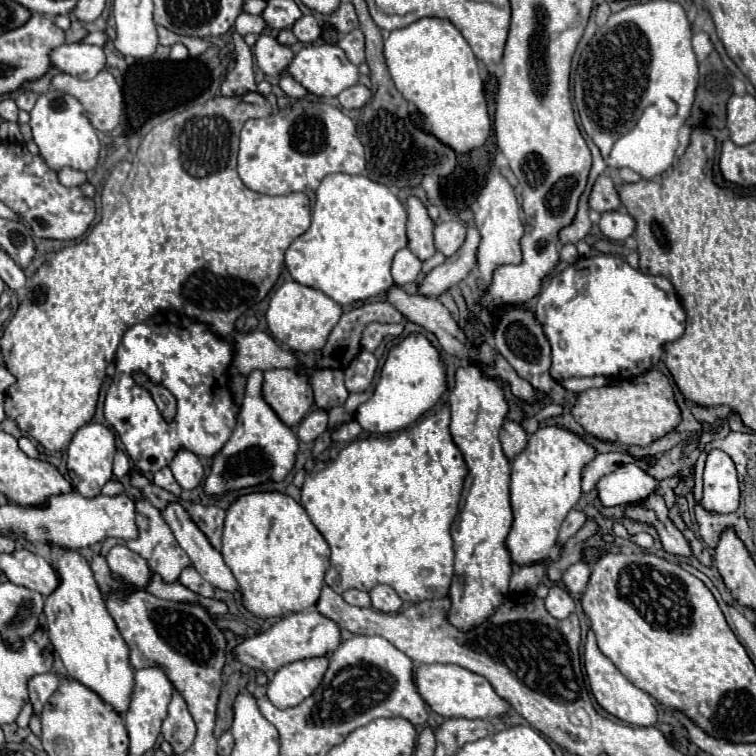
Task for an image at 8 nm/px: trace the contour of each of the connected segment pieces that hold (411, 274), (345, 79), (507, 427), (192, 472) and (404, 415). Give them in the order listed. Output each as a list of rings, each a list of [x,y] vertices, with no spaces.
[[[401,249],[401,251],[397,251],[397,255],[393,259],[391,275],[397,285],[413,283],[421,275],[421,261],[409,249]]]
[[[305,45],[289,63],[287,67],[289,75],[303,85],[309,93],[317,95],[317,97],[335,97],[339,95],[343,89],[355,85],[359,81],[359,71],[357,65],[353,65],[347,55],[343,53],[341,47],[337,45]]]
[[[505,421],[503,423],[499,439],[501,439],[501,445],[503,445],[503,453],[509,461],[513,461],[515,455],[521,453],[523,447],[527,445],[527,435],[521,429],[521,425],[515,423],[515,421]]]
[[[181,449],[175,455],[169,469],[175,471],[175,481],[183,489],[195,489],[203,481],[203,473],[205,473],[199,457],[195,453],[191,453],[191,451],[185,451],[185,449]]]
[[[409,335],[389,351],[381,379],[369,401],[359,405],[355,419],[369,433],[393,433],[429,411],[445,391],[445,365],[437,349],[423,335]]]

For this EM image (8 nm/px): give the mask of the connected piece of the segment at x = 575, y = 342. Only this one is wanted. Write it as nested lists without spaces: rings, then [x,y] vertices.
[[[600,254],[599,257],[581,257],[577,263],[569,265],[561,273],[555,273],[549,283],[543,287],[543,291],[537,297],[537,309],[535,309],[537,321],[543,325],[543,333],[551,343],[551,377],[555,381],[567,379],[567,377],[611,377],[611,379],[623,379],[623,377],[639,377],[639,373],[645,373],[647,369],[653,369],[653,365],[659,363],[661,355],[665,353],[665,345],[671,341],[677,341],[685,331],[685,309],[681,307],[681,301],[673,289],[673,285],[665,277],[653,277],[645,275],[639,269],[633,269],[627,261],[619,256]]]

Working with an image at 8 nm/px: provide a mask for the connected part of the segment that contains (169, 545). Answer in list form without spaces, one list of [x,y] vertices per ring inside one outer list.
[[[137,499],[135,501],[135,511],[137,511],[137,527],[139,527],[139,537],[137,539],[127,541],[127,547],[133,552],[141,555],[143,559],[147,559],[149,567],[159,573],[163,577],[163,581],[175,581],[179,577],[179,573],[191,565],[191,559],[187,557],[187,553],[181,549],[181,545],[175,541],[175,535],[171,533],[171,527],[163,521],[163,515],[157,507],[153,507],[147,499]]]

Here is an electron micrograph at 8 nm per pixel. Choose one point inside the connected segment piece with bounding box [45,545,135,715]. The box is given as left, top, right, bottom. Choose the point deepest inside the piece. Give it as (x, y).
(83, 633)

